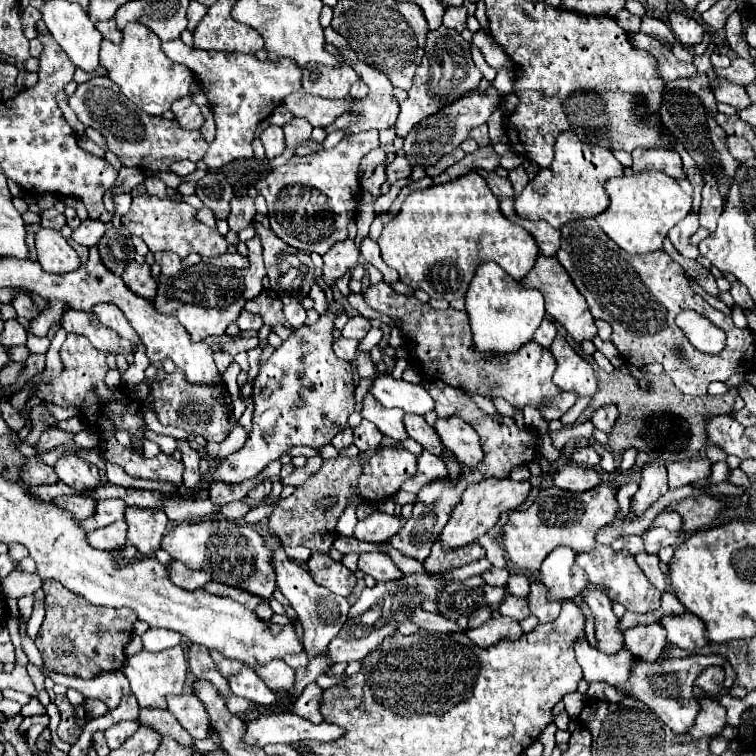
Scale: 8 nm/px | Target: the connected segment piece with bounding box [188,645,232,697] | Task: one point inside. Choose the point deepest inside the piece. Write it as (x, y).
(199, 660)

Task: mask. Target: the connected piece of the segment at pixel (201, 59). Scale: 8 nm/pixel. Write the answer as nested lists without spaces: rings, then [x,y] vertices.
[[[182,39],[162,43],[162,51],[174,63],[186,65],[194,71],[204,87],[210,109],[216,121],[216,137],[204,155],[204,163],[210,171],[216,171],[236,159],[252,159],[252,139],[256,125],[270,117],[270,113],[290,95],[300,91],[300,69],[290,59],[260,61],[254,55],[244,53],[220,53],[188,47]]]

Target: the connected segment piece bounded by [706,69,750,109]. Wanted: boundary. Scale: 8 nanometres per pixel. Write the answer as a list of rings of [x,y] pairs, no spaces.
[[[710,69],[706,73],[708,81],[710,81],[710,91],[714,93],[716,101],[722,101],[722,103],[728,103],[732,107],[748,107],[750,105],[750,97],[746,93],[744,87],[740,85],[732,85],[732,83],[716,83],[716,71]]]

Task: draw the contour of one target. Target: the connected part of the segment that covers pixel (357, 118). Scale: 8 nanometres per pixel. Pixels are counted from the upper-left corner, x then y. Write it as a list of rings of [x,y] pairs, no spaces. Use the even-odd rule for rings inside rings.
[[[352,63],[357,74],[369,87],[366,99],[356,101],[356,105],[350,109],[348,117],[336,119],[334,125],[326,127],[326,131],[342,129],[346,135],[360,133],[368,129],[388,129],[396,123],[398,115],[398,101],[394,99],[392,83],[384,73],[372,67],[364,67],[364,63]]]

